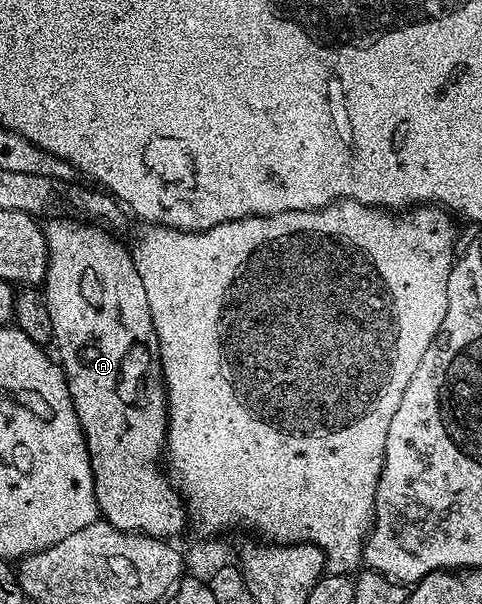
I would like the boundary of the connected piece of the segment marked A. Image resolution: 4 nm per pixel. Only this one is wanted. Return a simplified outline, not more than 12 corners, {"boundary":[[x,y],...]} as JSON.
{"boundary":[[45,224],[98,514],[169,540],[166,380],[129,246]]}

